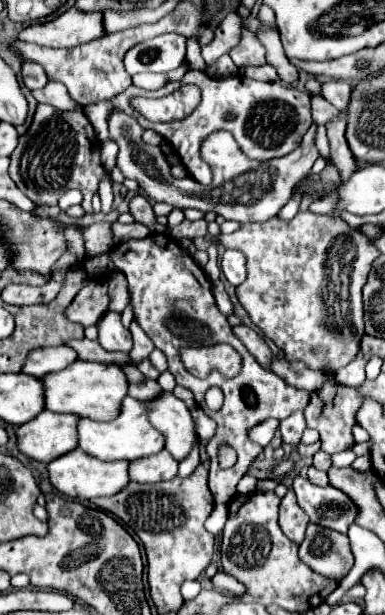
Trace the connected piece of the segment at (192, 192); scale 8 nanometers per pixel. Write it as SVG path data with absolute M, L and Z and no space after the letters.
M119 109L111 111L111 117L107 117L109 123L109 137L119 145L117 153L117 167L125 175L125 179L135 179L139 187L151 197L153 201L165 201L173 207L193 207L199 211L213 211L227 221L239 221L239 223L251 223L251 221L267 221L279 213L279 209L291 199L293 189L309 175L315 159L319 157L319 151L315 149L313 135L315 125L307 131L301 145L279 159L271 161L251 161L247 159L241 149L237 147L235 139L227 131L215 131L211 133L203 143L205 145L221 145L221 159L215 161L215 165L221 165L215 169L215 181L209 187L203 187L199 183L191 183L189 177L185 179L173 179L169 175L169 165L165 161L165 155L159 147L147 145L143 141L145 129L137 123L135 117L127 113L119 113Z

